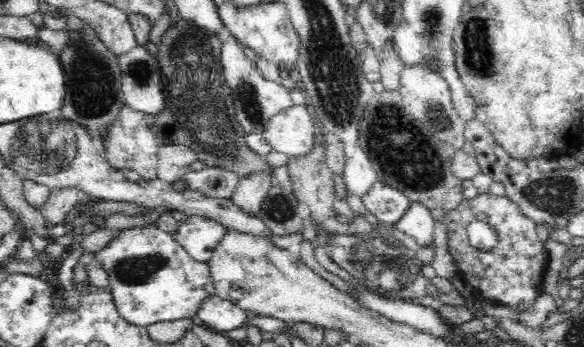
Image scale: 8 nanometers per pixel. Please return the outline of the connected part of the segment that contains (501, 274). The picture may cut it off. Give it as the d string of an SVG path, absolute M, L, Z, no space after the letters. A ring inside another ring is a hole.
M493 193L479 194L474 199L463 199L453 212L449 212L444 220L447 227L447 250L459 268L459 275L465 277L472 288L477 288L479 294L486 300L492 300L501 306L517 310L527 309L533 304L538 294L541 294L541 273L547 259L546 249L537 236L535 222L523 214L521 207L507 196L498 196ZM475 221L483 221L497 231L498 242L490 251L481 251L469 242L467 226Z

